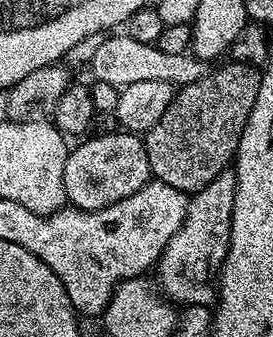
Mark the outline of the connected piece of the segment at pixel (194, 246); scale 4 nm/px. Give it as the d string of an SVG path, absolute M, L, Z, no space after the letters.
M226 170L220 172L207 186L203 186L203 190L192 193L183 226L175 230L171 242L167 242L155 265L156 283L170 301L181 306L212 305L216 301L219 284L215 277L225 263L225 255L229 253L236 181L236 171Z

